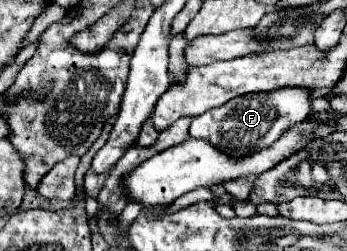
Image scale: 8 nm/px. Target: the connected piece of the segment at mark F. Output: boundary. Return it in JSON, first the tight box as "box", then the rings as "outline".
{"box":[190,87,310,159],"outline":[[[286,87],[266,93],[248,93],[230,99],[226,105],[210,109],[190,123],[190,135],[196,139],[206,139],[216,149],[234,159],[252,155],[254,151],[266,149],[276,143],[286,129],[294,123],[302,123],[310,113],[310,93],[300,87]]]}

